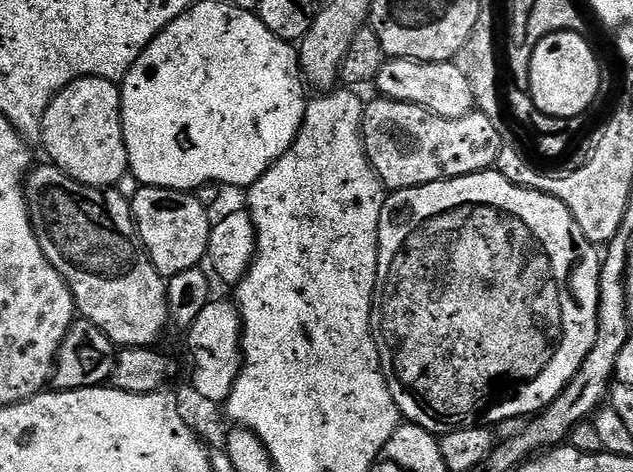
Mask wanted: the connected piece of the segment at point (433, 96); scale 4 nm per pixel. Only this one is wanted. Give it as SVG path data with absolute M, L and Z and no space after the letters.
M388 58L381 73L376 77L374 86L379 87L380 96L396 99L402 103L421 105L426 111L432 111L441 117L456 119L476 110L473 85L469 85L465 73L461 73L458 62L455 61L422 63L416 59Z

